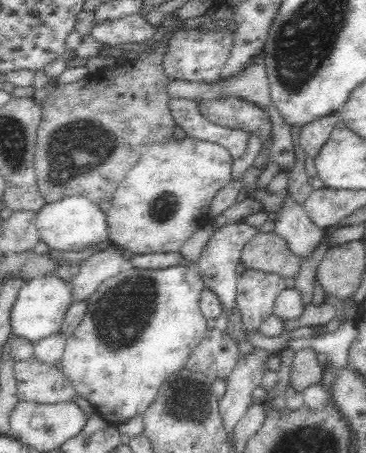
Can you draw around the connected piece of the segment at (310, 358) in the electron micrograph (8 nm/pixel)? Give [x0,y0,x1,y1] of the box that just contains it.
[288,349,324,392]

